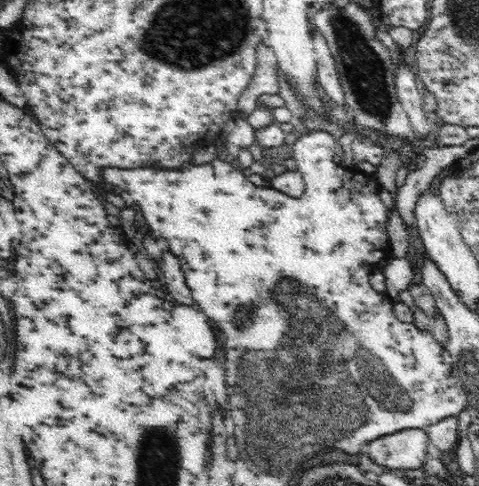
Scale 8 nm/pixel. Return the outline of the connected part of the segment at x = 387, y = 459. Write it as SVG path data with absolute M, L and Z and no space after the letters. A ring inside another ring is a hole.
M408 428L367 442L364 450L378 465L390 469L418 469L427 459L429 437L422 428Z

